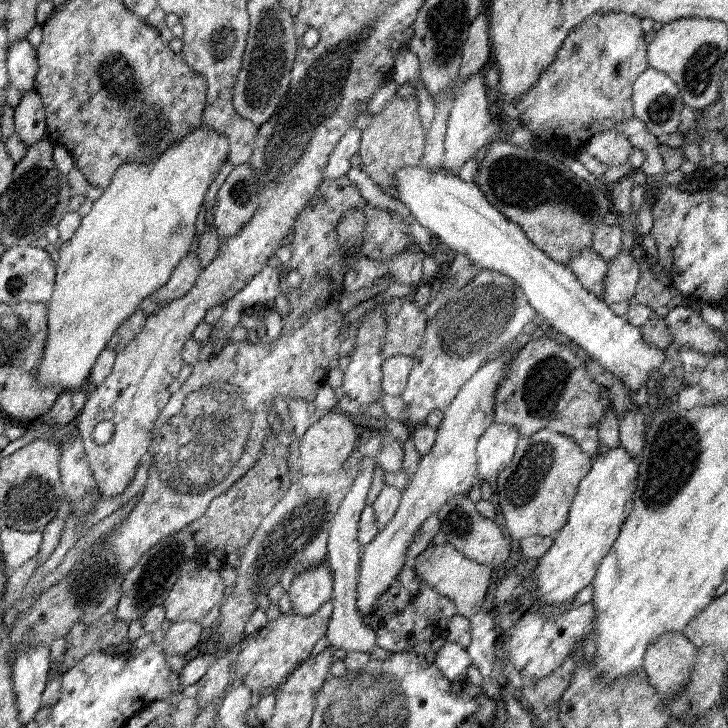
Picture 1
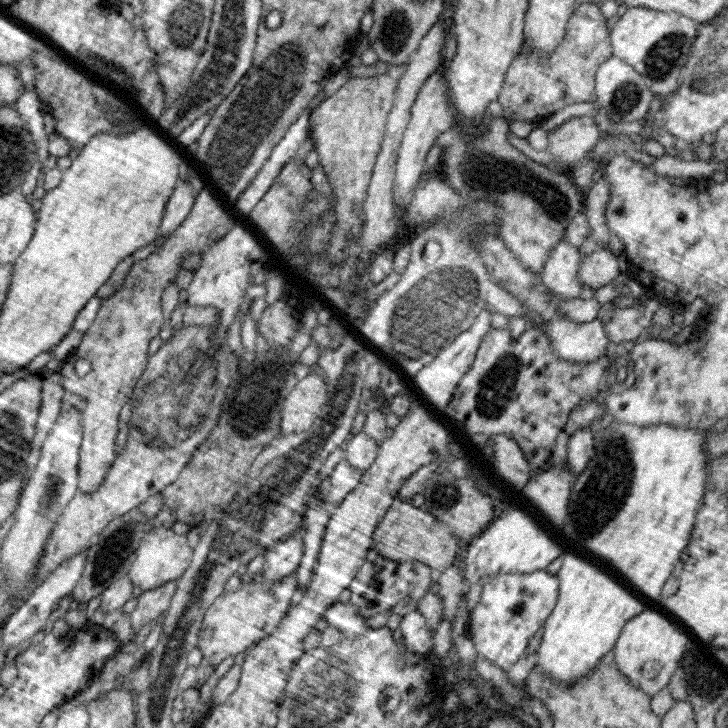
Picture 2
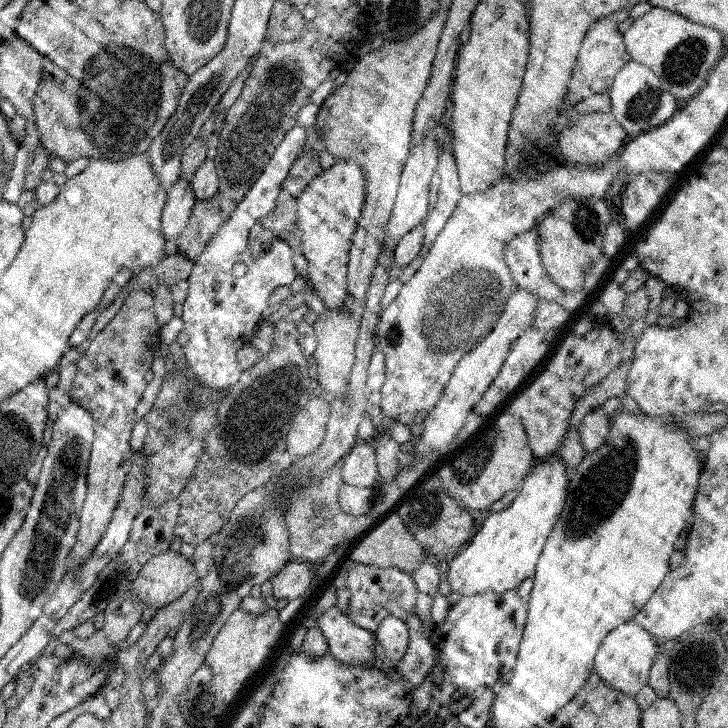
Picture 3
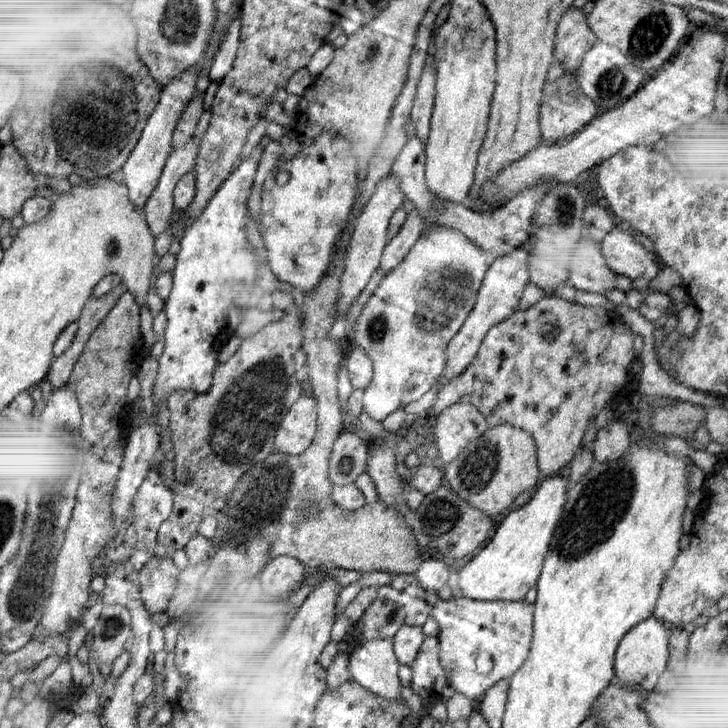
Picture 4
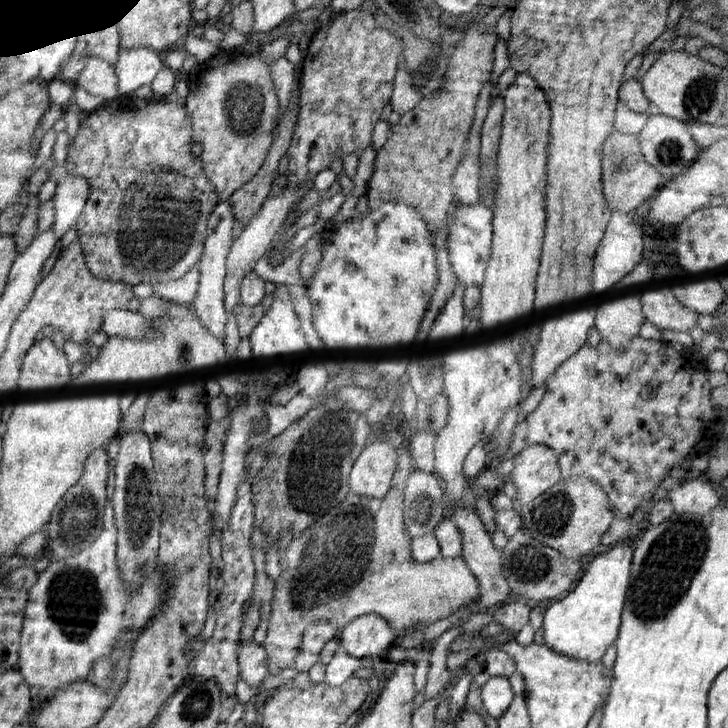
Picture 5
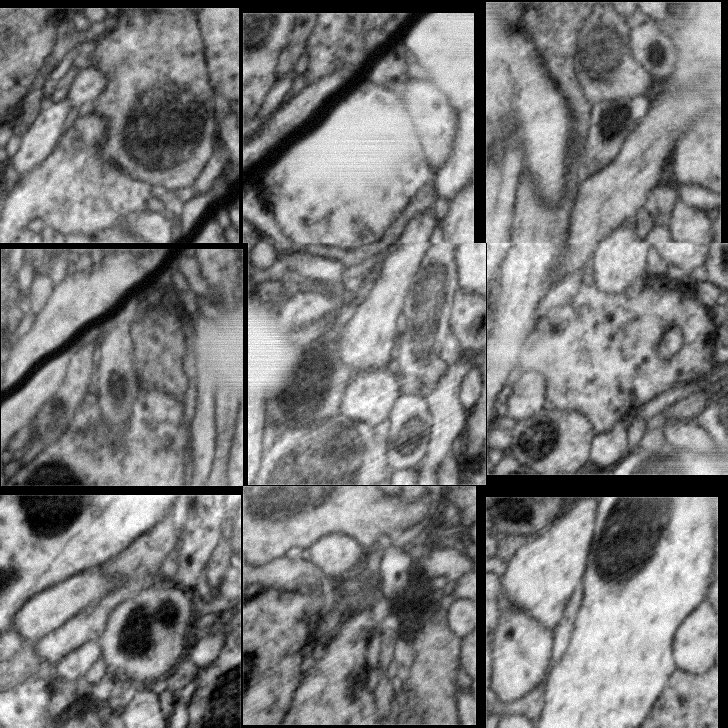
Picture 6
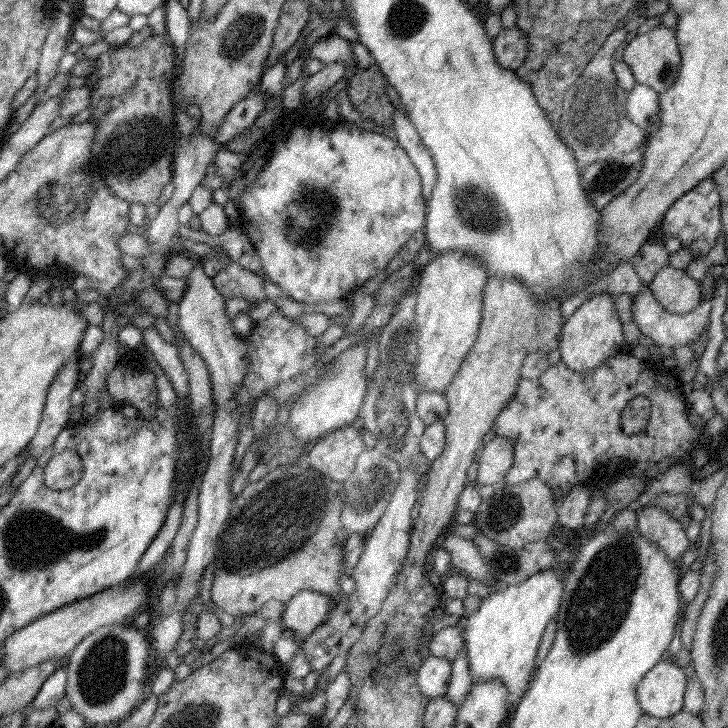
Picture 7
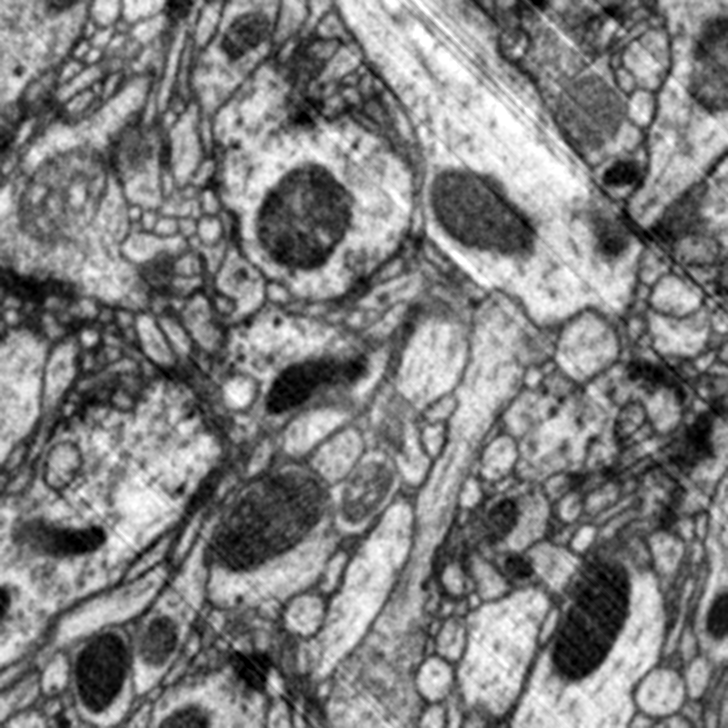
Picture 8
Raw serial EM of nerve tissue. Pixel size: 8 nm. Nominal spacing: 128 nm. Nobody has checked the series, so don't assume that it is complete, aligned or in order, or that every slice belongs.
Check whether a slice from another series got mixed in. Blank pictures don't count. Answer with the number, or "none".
none

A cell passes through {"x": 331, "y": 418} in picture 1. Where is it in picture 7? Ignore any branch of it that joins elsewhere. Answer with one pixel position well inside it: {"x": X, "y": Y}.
{"x": 335, "y": 456}

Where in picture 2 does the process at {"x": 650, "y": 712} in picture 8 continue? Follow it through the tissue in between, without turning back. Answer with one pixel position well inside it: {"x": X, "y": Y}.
{"x": 648, "y": 652}

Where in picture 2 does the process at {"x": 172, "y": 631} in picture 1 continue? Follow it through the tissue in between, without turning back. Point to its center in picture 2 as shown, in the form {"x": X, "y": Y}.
{"x": 151, "y": 604}

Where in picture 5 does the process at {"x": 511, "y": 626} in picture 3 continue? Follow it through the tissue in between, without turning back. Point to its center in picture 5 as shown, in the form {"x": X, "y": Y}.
{"x": 561, "y": 695}

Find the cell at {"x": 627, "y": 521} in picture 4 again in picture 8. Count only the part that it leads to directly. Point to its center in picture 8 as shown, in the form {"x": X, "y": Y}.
{"x": 570, "y": 727}

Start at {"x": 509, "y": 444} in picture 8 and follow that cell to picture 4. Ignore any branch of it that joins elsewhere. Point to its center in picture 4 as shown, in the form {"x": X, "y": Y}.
{"x": 456, "y": 427}

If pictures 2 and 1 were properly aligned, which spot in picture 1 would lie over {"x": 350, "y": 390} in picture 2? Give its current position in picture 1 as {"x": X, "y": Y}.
{"x": 374, "y": 428}

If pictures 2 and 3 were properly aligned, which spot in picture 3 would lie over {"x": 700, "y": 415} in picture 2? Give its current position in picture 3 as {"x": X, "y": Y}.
{"x": 708, "y": 393}

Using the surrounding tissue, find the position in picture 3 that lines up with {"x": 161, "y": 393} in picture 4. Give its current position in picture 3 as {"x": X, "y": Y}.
{"x": 175, "y": 390}

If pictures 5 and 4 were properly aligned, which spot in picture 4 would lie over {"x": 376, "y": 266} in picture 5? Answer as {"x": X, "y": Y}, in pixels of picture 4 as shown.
{"x": 307, "y": 177}

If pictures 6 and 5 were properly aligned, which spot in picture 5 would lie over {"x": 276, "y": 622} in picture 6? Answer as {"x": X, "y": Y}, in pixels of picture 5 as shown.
{"x": 310, "y": 715}

